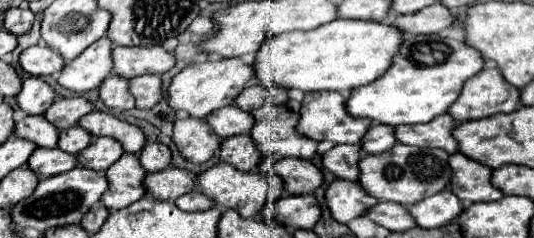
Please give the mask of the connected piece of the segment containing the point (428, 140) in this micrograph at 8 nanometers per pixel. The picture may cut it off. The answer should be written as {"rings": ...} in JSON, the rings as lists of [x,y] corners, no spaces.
{"rings":[[[439,115],[423,125],[399,125],[395,127],[395,137],[403,145],[417,145],[429,149],[445,149],[447,153],[457,151],[457,143],[451,137],[451,129],[455,127],[449,115]]]}

